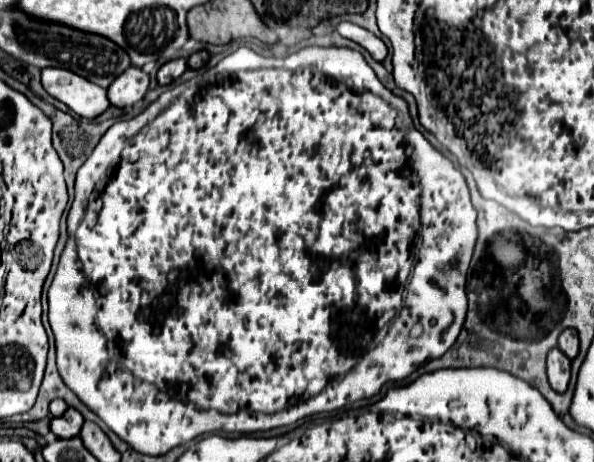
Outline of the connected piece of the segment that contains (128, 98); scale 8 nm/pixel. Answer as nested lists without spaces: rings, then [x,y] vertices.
[[[129,67],[111,83],[111,87],[107,89],[107,97],[111,105],[125,109],[139,103],[145,97],[147,87],[149,87],[149,75],[137,67]]]

